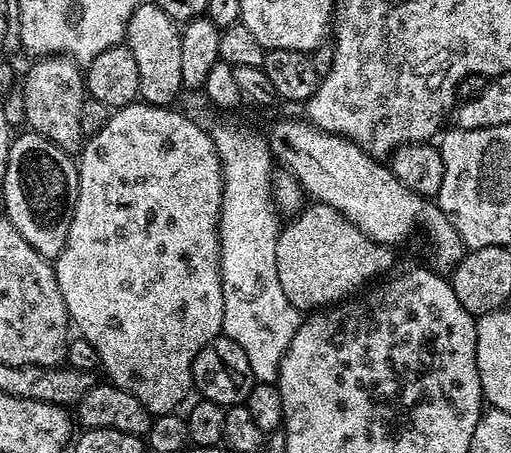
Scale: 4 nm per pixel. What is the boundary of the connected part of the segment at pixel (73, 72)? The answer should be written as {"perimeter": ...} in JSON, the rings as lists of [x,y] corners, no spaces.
{"perimeter":[[[61,54],[44,56],[33,63],[26,77],[23,75],[20,80],[29,131],[40,134],[60,150],[77,153],[84,143],[80,126],[81,104],[88,97],[83,69],[69,56]]]}

